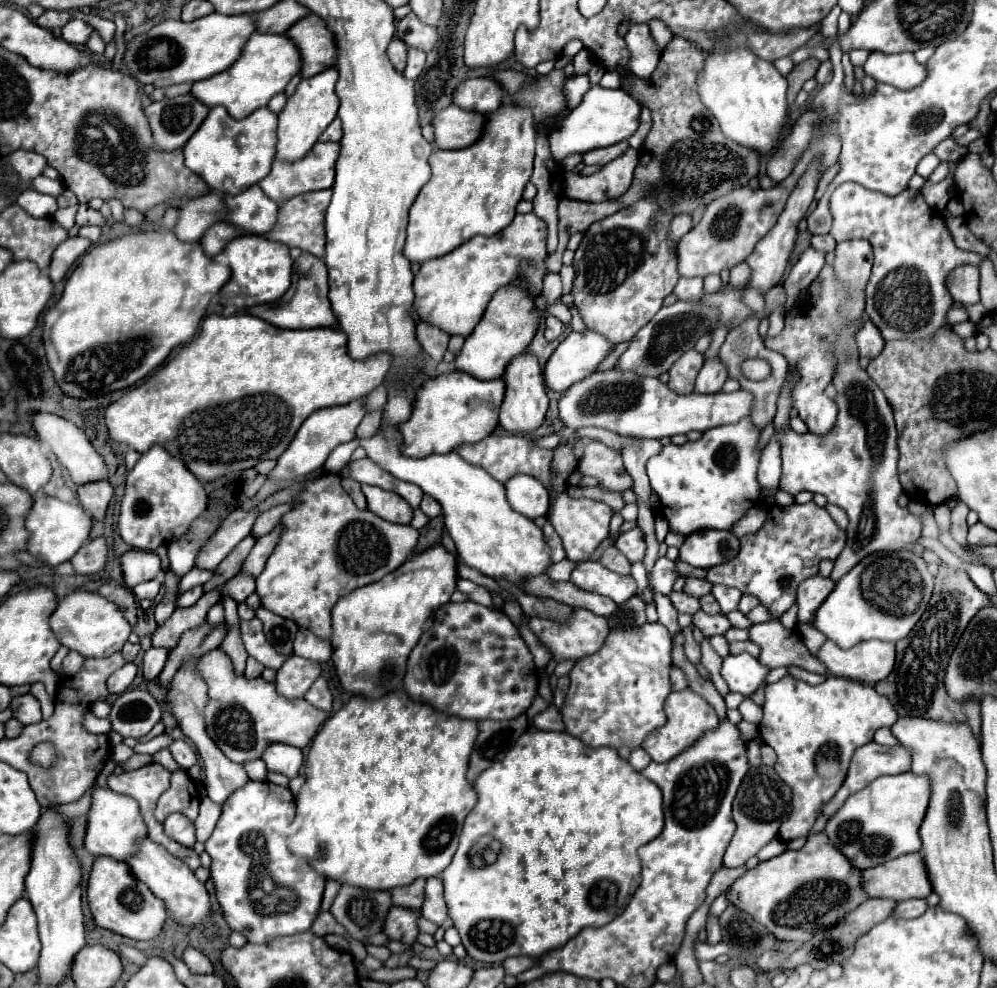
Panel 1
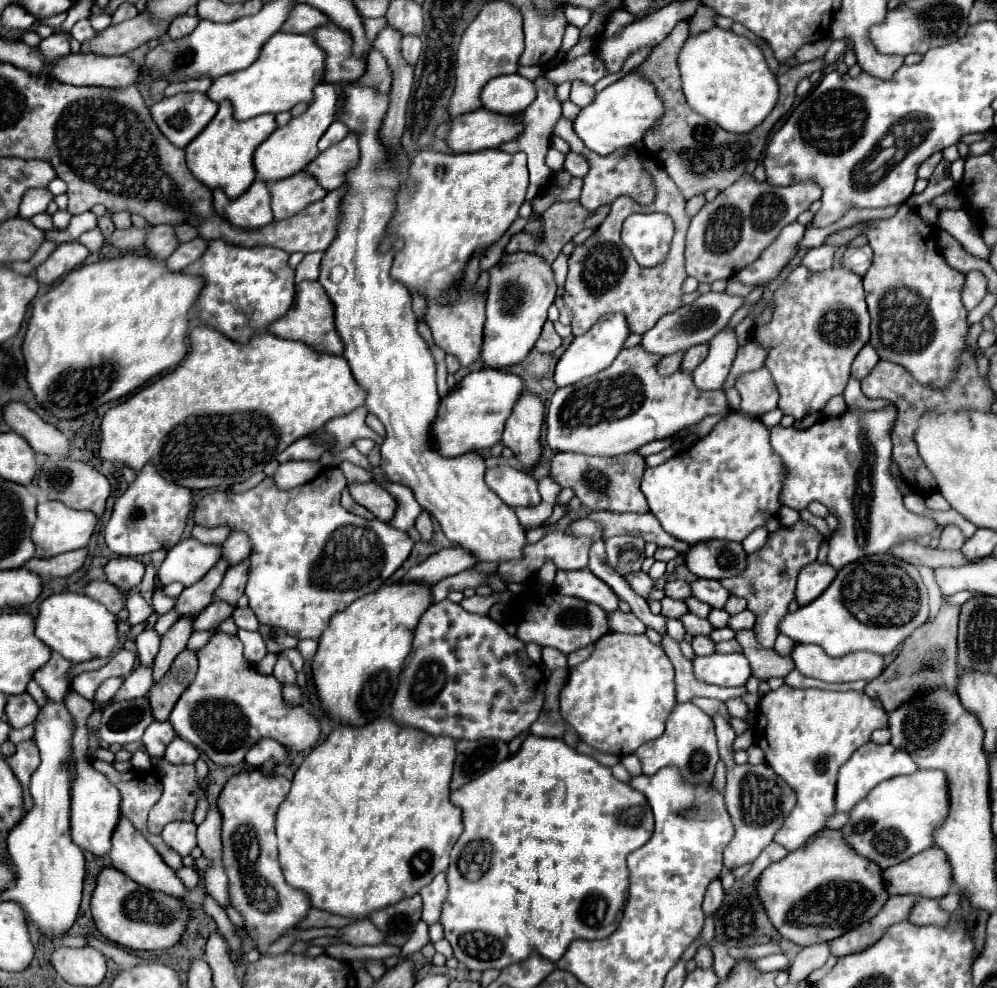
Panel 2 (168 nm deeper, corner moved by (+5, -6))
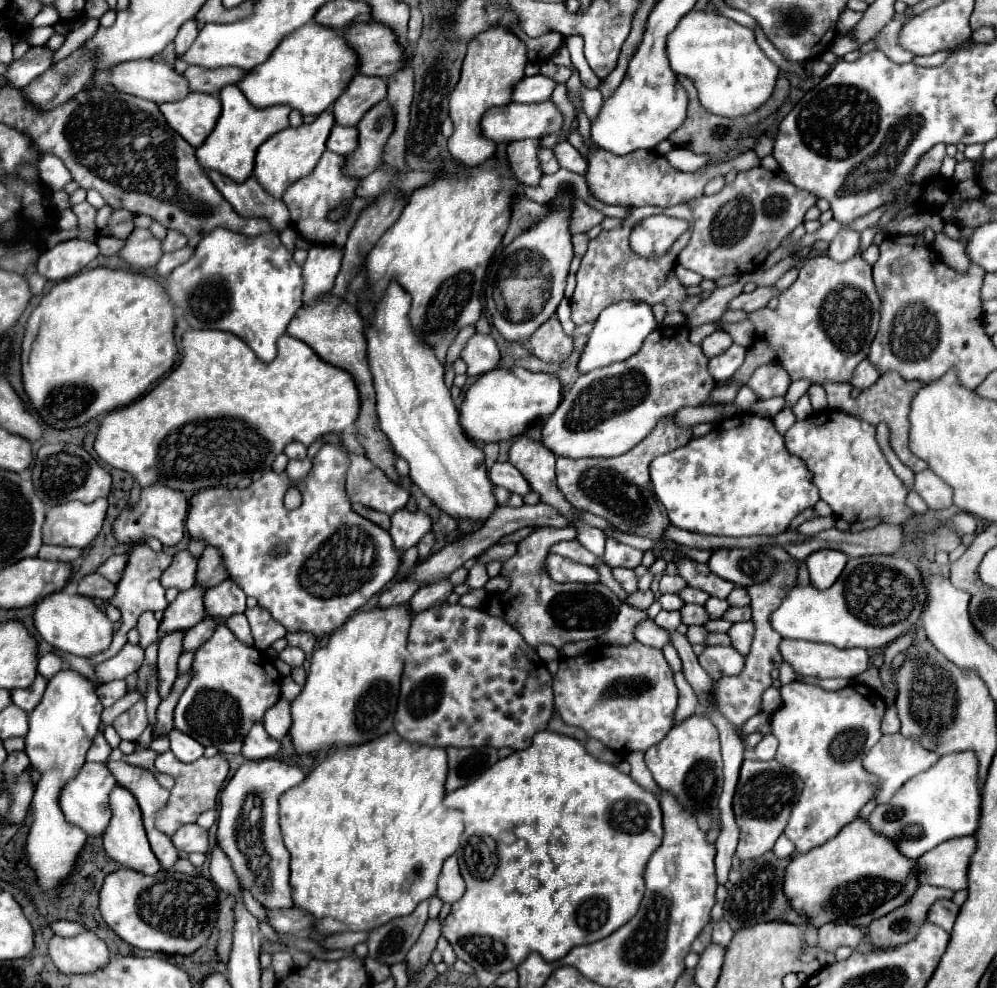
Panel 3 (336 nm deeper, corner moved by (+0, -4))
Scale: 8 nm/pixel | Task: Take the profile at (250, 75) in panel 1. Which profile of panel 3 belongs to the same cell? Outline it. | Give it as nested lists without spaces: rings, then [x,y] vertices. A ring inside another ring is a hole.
[[[306,23],[286,35],[282,43],[272,51],[272,55],[264,63],[246,71],[244,79],[236,85],[258,109],[288,105],[302,115],[320,115],[338,99],[338,95],[354,75],[356,55],[346,45],[346,41],[328,27]]]

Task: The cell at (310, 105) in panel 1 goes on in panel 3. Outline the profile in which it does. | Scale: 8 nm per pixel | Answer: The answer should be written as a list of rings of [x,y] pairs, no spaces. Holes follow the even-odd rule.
[[[330,109],[320,113],[312,123],[302,123],[300,127],[288,127],[270,139],[266,139],[256,153],[256,165],[254,165],[254,177],[258,177],[258,183],[264,185],[264,189],[274,195],[282,197],[284,189],[294,183],[296,179],[304,177],[314,169],[322,153],[326,151],[326,139],[330,135],[330,129],[334,127],[334,115]]]

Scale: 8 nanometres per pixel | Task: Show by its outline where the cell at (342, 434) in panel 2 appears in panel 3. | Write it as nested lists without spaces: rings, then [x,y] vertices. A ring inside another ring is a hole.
[[[324,445],[320,449],[320,453],[314,457],[314,467],[310,471],[310,475],[306,479],[302,479],[300,483],[296,483],[296,487],[300,489],[302,493],[302,505],[298,509],[286,509],[284,507],[284,493],[288,491],[288,487],[292,483],[288,483],[288,477],[284,473],[274,473],[274,471],[268,471],[266,475],[262,475],[258,481],[254,481],[250,487],[246,489],[226,489],[226,487],[214,487],[214,489],[202,489],[198,491],[192,501],[190,501],[190,511],[188,511],[188,519],[186,519],[186,529],[188,533],[192,535],[192,539],[204,539],[206,545],[214,545],[222,551],[222,557],[224,557],[224,565],[228,569],[228,575],[230,579],[234,579],[246,595],[254,597],[258,601],[260,607],[264,609],[272,609],[272,615],[286,627],[286,631],[294,633],[294,631],[308,631],[312,635],[316,635],[318,639],[324,639],[328,637],[332,631],[336,631],[356,609],[360,609],[372,595],[376,595],[378,591],[382,591],[398,573],[400,569],[400,563],[402,563],[402,551],[396,549],[392,545],[392,537],[386,529],[378,527],[376,523],[360,517],[358,513],[352,511],[350,507],[350,499],[346,495],[346,471],[348,471],[348,455],[346,451],[340,447],[340,445]]]

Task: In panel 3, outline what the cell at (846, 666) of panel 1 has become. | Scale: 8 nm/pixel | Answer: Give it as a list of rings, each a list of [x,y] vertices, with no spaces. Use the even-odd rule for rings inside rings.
[[[784,639],[780,645],[784,661],[788,661],[796,673],[808,677],[846,677],[852,679],[870,667],[870,655],[866,649],[836,649],[826,643]]]

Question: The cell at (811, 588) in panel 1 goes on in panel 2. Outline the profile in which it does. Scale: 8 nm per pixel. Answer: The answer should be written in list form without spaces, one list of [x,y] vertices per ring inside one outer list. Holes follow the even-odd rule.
[[[809,563],[805,569],[801,569],[799,573],[799,581],[797,581],[797,591],[795,591],[795,599],[799,605],[807,605],[813,599],[817,599],[835,579],[837,571],[827,565],[827,563]]]

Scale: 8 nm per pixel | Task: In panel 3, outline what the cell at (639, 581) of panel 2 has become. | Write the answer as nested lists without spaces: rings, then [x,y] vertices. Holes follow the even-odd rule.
[[[612,569],[614,579],[624,587],[626,593],[636,593],[638,591],[638,577],[632,569]]]

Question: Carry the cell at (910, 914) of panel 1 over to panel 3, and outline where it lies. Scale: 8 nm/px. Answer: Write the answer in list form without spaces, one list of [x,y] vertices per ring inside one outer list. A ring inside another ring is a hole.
[[[938,899],[932,907],[930,907],[930,911],[928,911],[928,921],[930,923],[934,923],[934,925],[940,925],[942,929],[946,929],[948,933],[952,931],[952,927],[954,927],[954,921],[956,921],[956,915],[958,915],[958,905],[954,905],[950,899]]]

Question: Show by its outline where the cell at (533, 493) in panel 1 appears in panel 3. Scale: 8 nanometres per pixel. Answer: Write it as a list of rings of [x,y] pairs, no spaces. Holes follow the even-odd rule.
[[[508,461],[506,463],[494,463],[488,477],[496,487],[504,487],[504,489],[508,489],[512,493],[522,495],[522,497],[532,491],[528,481],[522,477],[522,473]]]

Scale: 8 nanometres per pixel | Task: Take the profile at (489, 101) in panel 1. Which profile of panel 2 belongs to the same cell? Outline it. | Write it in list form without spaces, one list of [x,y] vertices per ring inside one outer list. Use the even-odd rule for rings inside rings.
[[[513,73],[491,79],[481,91],[481,101],[489,111],[513,113],[533,103],[533,95],[537,95],[537,91],[533,91],[533,81]]]

